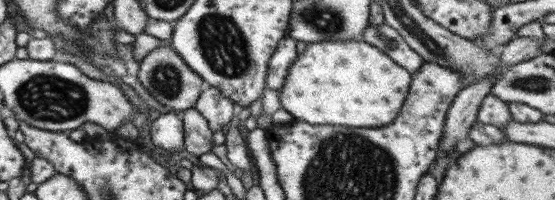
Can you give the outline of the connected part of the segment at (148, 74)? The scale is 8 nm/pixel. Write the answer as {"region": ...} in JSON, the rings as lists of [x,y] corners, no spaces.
{"region":[[[170,45],[158,46],[150,51],[140,62],[138,79],[144,88],[158,100],[160,104],[173,109],[174,112],[194,108],[202,90],[206,88],[205,81],[180,58],[180,55]]]}

